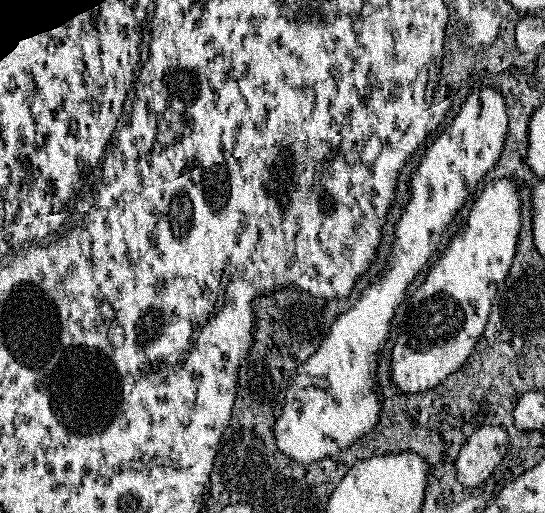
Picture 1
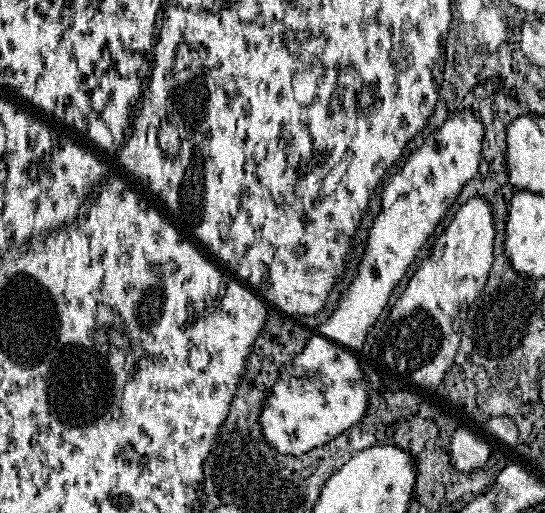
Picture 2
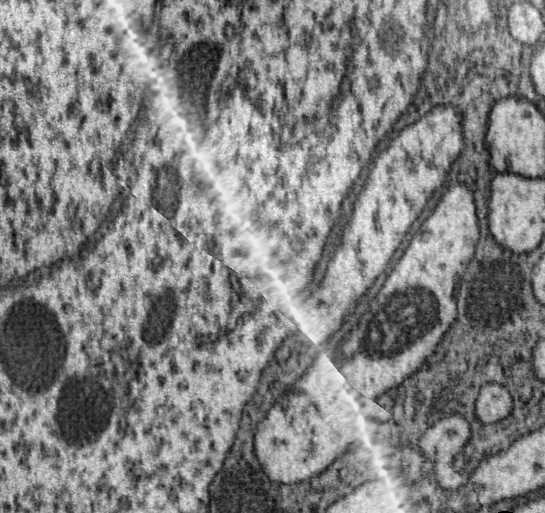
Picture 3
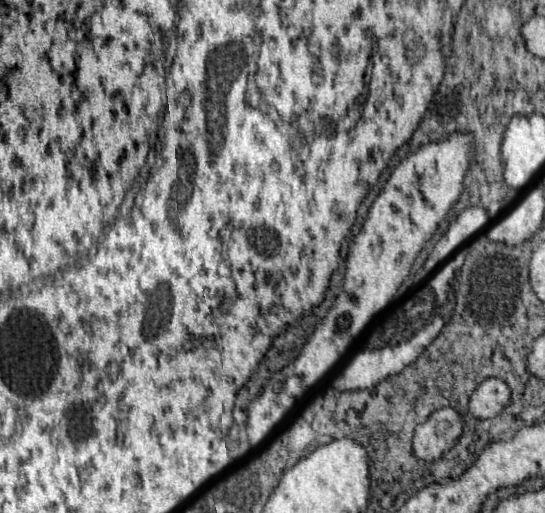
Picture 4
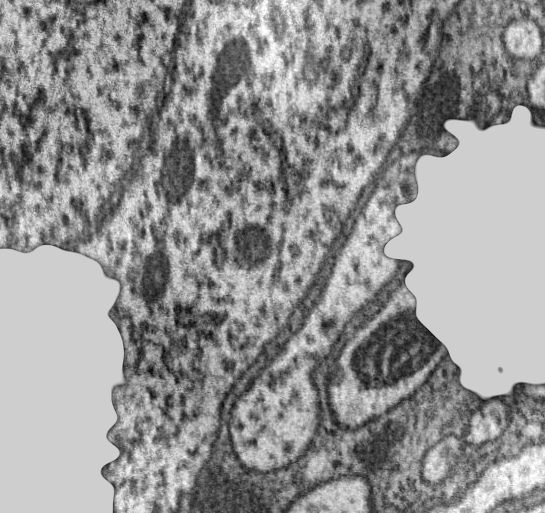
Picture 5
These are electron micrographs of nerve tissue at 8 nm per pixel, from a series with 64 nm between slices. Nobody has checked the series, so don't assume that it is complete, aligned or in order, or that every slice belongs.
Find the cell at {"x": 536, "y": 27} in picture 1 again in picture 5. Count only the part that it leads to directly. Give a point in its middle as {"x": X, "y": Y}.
{"x": 523, "y": 40}

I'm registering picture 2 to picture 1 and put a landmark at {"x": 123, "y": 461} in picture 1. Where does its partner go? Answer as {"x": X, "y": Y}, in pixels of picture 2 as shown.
{"x": 117, "y": 456}

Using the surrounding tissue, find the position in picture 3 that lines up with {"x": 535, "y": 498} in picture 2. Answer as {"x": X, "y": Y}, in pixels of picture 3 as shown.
{"x": 510, "y": 501}

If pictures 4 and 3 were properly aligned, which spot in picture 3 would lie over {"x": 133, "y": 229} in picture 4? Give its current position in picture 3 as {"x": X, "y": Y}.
{"x": 138, "y": 223}

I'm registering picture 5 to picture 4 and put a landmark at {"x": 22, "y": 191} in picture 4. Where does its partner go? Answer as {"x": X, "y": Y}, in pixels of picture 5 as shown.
{"x": 15, "y": 171}

